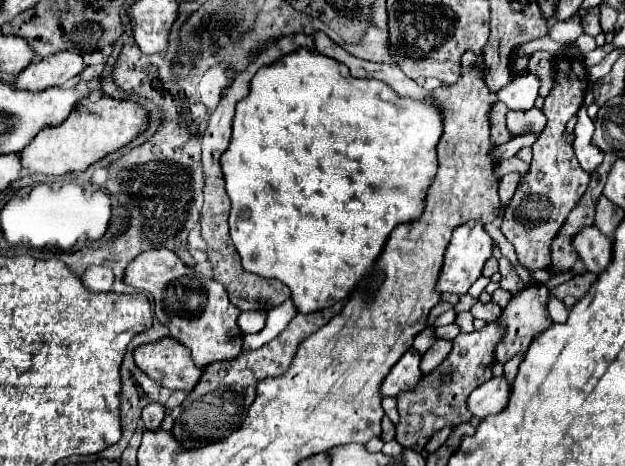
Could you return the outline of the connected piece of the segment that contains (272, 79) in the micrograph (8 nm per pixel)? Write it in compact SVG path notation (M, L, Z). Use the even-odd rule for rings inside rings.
M296 51L278 59L278 63L272 63L270 67L264 67L262 71L258 71L250 85L252 87L250 87L248 97L242 99L236 107L232 139L230 139L228 149L222 155L226 191L232 201L230 235L242 259L244 269L264 279L282 281L290 289L294 307L300 313L314 313L314 311L332 307L334 303L346 303L352 297L352 293L364 287L364 283L368 281L370 281L370 287L376 289L384 281L384 273L376 267L376 263L392 229L396 225L416 221L424 211L428 187L434 181L436 171L438 171L436 145L442 137L442 123L444 123L442 103L438 99L400 97L390 85L378 79L354 79L342 63L330 57L312 53L312 51Z

